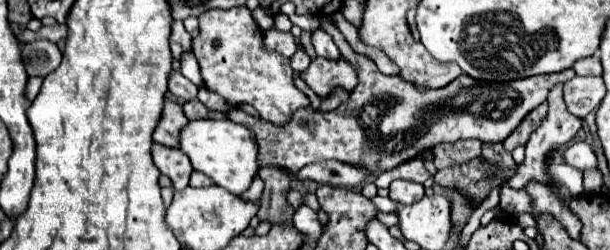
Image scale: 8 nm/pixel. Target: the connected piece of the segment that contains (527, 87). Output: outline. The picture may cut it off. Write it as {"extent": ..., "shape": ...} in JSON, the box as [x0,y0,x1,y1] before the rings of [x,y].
{"extent":[230,17,574,175],"shape":[[[320,17],[320,27],[328,31],[344,59],[358,69],[358,87],[354,87],[352,99],[344,101],[338,109],[328,113],[314,111],[312,107],[298,109],[292,119],[280,127],[240,109],[230,111],[230,121],[254,129],[258,137],[260,167],[276,165],[298,173],[300,167],[308,163],[338,159],[352,165],[364,165],[378,175],[422,155],[438,143],[460,139],[480,139],[486,143],[504,141],[518,123],[548,97],[548,91],[556,83],[574,77],[574,69],[564,69],[560,73],[496,83],[472,79],[462,73],[448,87],[420,91],[398,75],[380,73],[372,59],[354,53],[330,17]]]}

